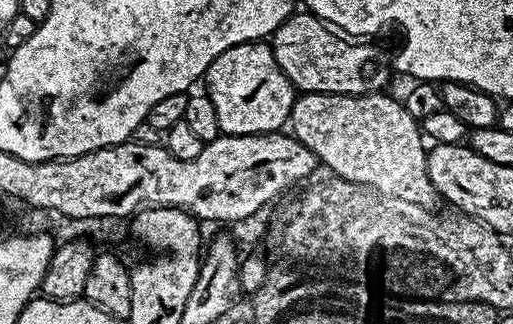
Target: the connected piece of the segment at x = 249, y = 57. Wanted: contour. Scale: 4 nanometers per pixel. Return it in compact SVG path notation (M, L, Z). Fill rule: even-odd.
M267 43L239 44L218 54L208 67L207 80L206 94L214 102L214 110L218 110L223 135L257 136L260 132L279 132L289 123L297 93Z

